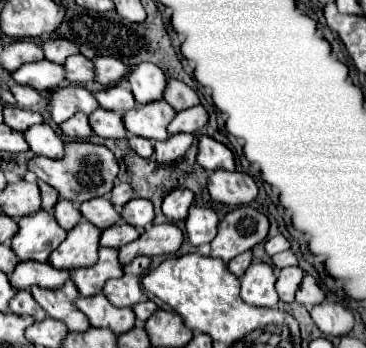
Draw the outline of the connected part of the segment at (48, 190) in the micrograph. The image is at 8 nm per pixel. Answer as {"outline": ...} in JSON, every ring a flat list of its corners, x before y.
{"outline":[[39,182,39,188,41,188,41,208,43,210,51,210,55,204,57,204,57,200,59,200,59,194,57,194,57,190,53,190,49,184,45,184,45,182]]}

